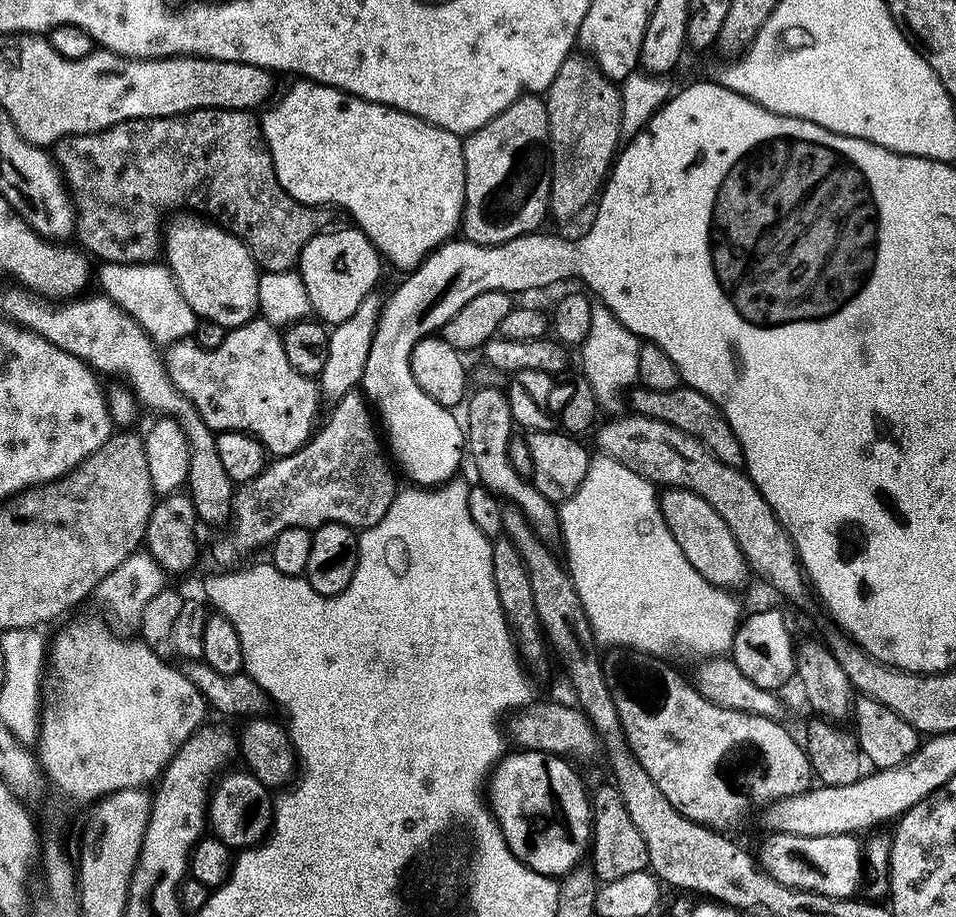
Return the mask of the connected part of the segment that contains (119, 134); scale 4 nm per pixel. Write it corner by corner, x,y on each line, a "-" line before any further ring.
199,108
193,112
186,112
184,115
168,117
146,117
144,119
124,120
120,124
111,124
107,129
100,132
81,132
74,136
66,136
57,140
54,145
54,159
63,175
65,184
70,189
73,205
76,209
74,221
75,231
80,232
80,240
85,244
93,257
101,256
101,261
110,264
146,264
155,261
162,252
162,225
165,223
164,212
171,213
173,210
180,210
183,204
189,204
191,211
196,214
203,214
209,221
215,222
228,229
232,235
237,236
243,244
248,247
252,257
256,259
257,265
264,272
291,272
299,265
300,252
310,242
312,236
319,233
327,222
327,211
310,204
300,204
293,196
288,195
278,182
272,155
264,142
264,129
261,121
256,120
251,111
242,109
222,108

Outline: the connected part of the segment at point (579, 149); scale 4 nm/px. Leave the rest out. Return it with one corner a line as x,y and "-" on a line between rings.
569,55
562,62
546,93
552,177
548,211
551,219
556,220
574,219
588,203
591,205
597,199
622,140
621,93
617,85
606,79
587,55
576,55

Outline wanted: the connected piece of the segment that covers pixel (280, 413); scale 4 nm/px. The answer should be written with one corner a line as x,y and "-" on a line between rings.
253,318
249,324
231,329
216,349
200,348
195,339
189,338
171,345
163,358
170,382
174,382
177,390
195,406
206,426
216,432
247,432
274,456
289,456
312,439
318,424
316,415
322,405
322,393
313,377
298,374
298,370
290,366
277,325
263,318

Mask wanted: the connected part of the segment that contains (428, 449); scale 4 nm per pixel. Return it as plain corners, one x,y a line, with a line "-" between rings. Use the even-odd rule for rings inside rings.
528,233
506,243
491,245
476,244
463,238
444,241
421,261
419,267
407,275
409,277
393,292
388,302
386,300
383,303
360,388
381,422
393,459
398,464
400,462
410,476
411,483
419,487
439,487
449,483
457,475
456,470
462,456
464,460
466,444
466,434
461,421
459,420
459,424
455,417
456,414
430,398
414,380
410,371
410,354
414,346
422,337
443,329
450,318
478,294
498,291
519,294
540,290
561,280
562,274
558,270
558,246
562,243
561,237
542,233

